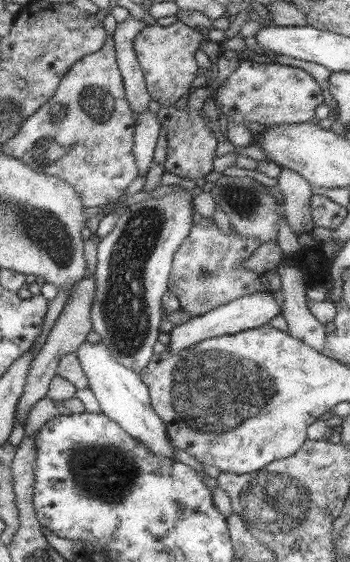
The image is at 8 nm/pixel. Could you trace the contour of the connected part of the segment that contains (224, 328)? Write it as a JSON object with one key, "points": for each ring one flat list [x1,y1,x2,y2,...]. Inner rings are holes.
{"points":[[265,291,240,297,203,315,197,315,192,320,189,320,189,322,184,322,179,326,175,325,170,331,171,338,167,350,172,354,176,354,186,347,206,339,211,339,212,337,221,337,225,334,233,335,234,333,261,327,262,325,269,324,274,317,281,313,280,311,282,309,277,304,272,292]]}

